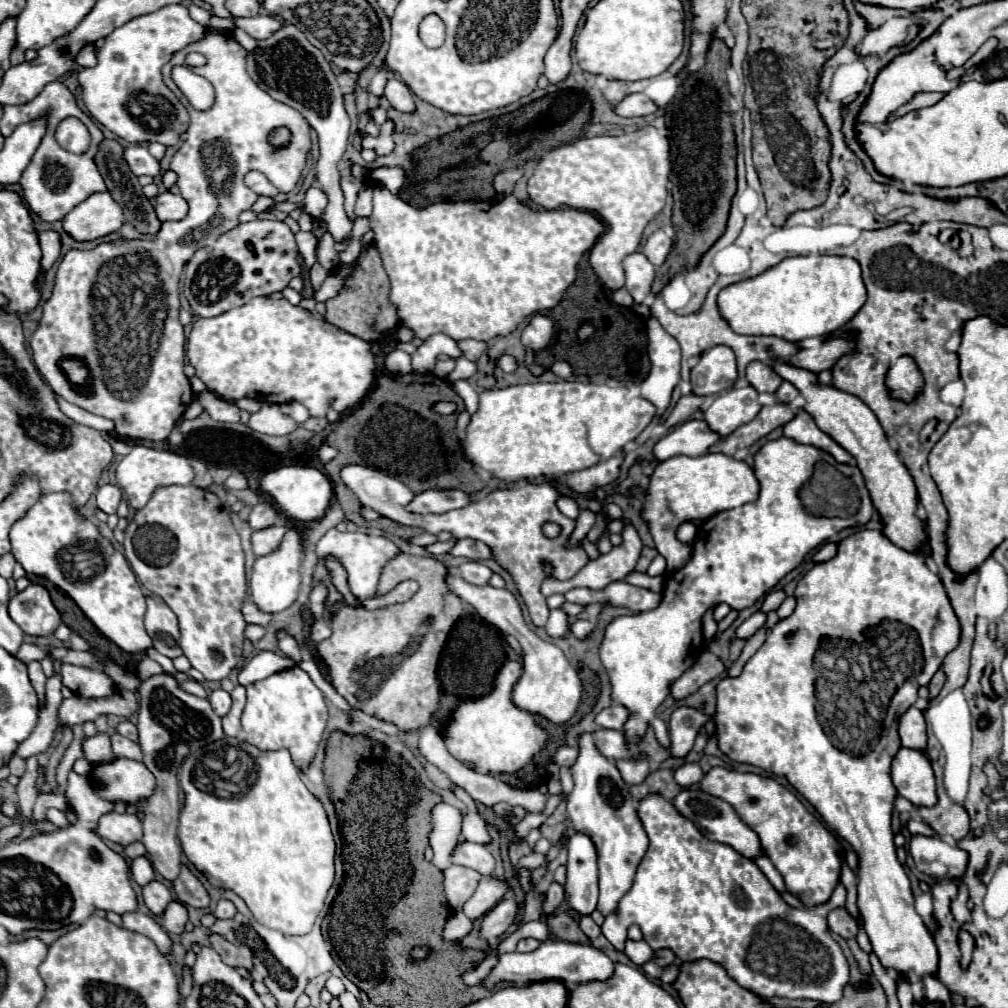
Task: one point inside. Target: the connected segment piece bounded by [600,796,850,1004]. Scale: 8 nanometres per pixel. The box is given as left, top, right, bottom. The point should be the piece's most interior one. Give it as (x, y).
(682, 898)

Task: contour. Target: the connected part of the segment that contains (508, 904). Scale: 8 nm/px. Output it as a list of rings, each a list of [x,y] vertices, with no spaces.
[[[510,898],[500,900],[500,902],[482,918],[482,932],[480,932],[480,936],[482,936],[486,942],[492,942],[492,940],[498,938],[500,934],[504,934],[504,932],[514,924],[514,918],[518,916],[520,908],[522,908],[522,906],[520,906],[516,900],[510,900]]]

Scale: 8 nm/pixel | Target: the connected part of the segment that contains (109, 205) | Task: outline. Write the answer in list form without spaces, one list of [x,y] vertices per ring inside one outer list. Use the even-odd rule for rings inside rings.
[[[106,190],[106,192],[94,192],[84,202],[80,202],[64,218],[64,232],[84,242],[116,232],[120,230],[122,224],[124,224],[124,212],[112,198],[112,194]]]

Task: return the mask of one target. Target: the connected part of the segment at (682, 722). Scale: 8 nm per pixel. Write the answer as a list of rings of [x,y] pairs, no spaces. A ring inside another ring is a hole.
[[[692,706],[676,708],[670,716],[670,740],[672,740],[670,752],[672,752],[672,756],[686,756],[692,750],[700,728],[711,720],[711,716],[702,714],[700,710],[696,710]]]

